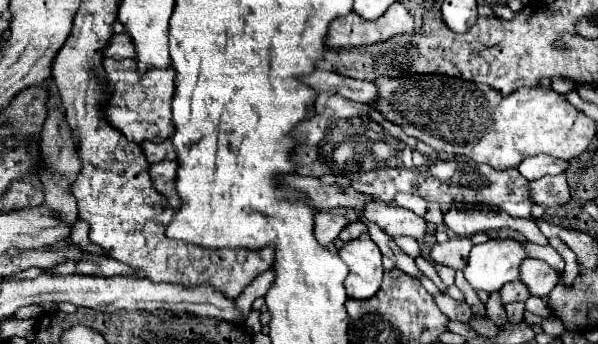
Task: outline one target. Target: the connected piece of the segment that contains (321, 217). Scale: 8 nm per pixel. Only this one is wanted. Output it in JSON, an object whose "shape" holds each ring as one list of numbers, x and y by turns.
{"shape":[[318,210,314,216,314,234,320,244,330,244,336,240,336,236,350,224,350,220,338,212,332,210]]}

